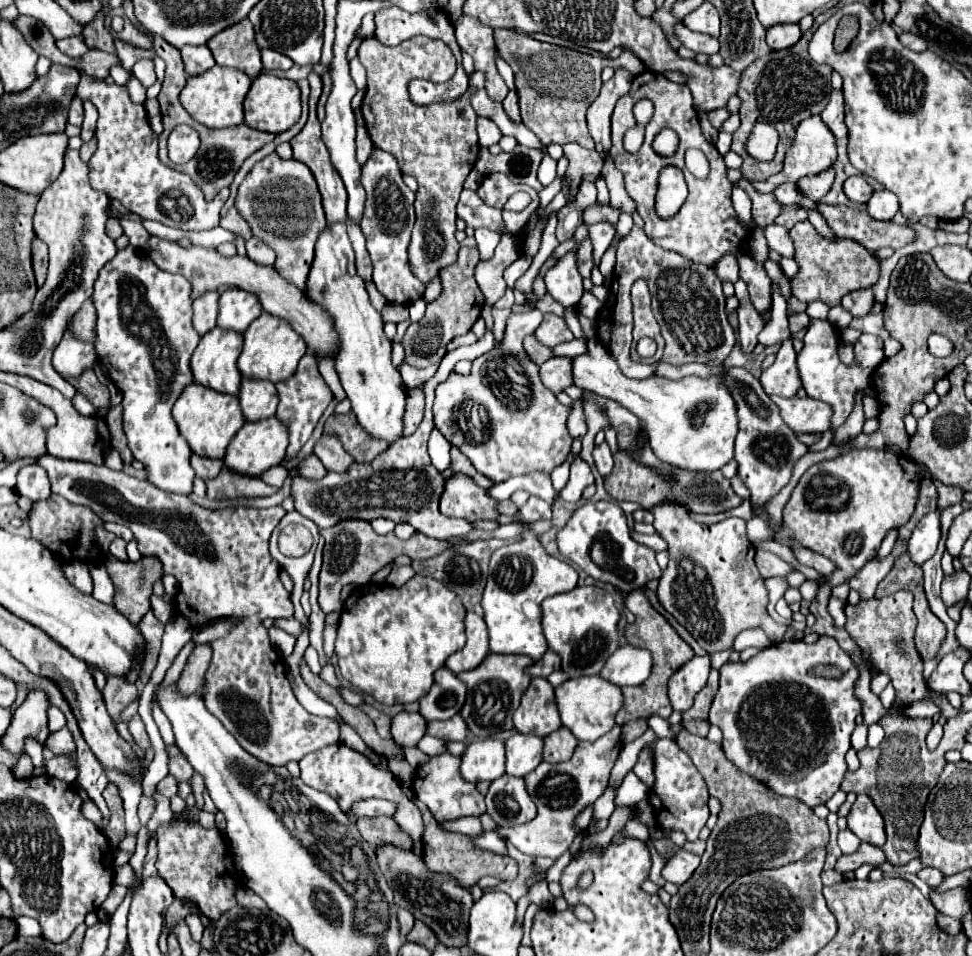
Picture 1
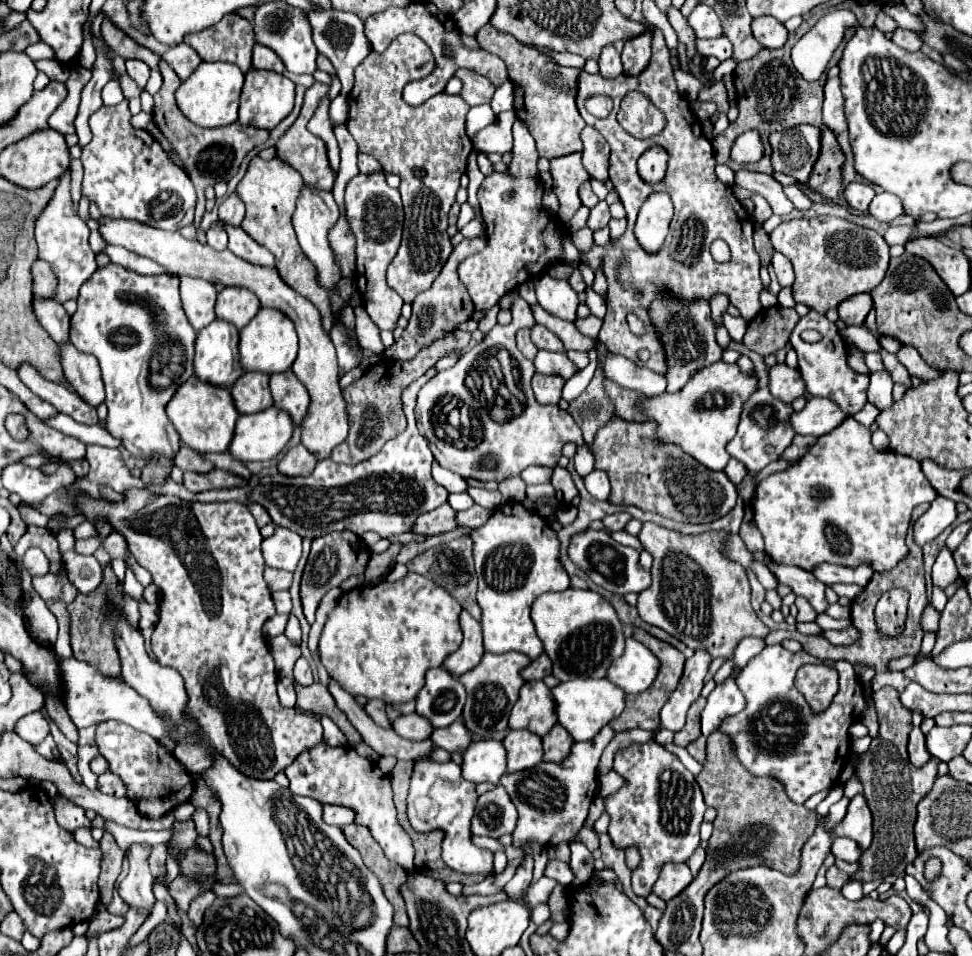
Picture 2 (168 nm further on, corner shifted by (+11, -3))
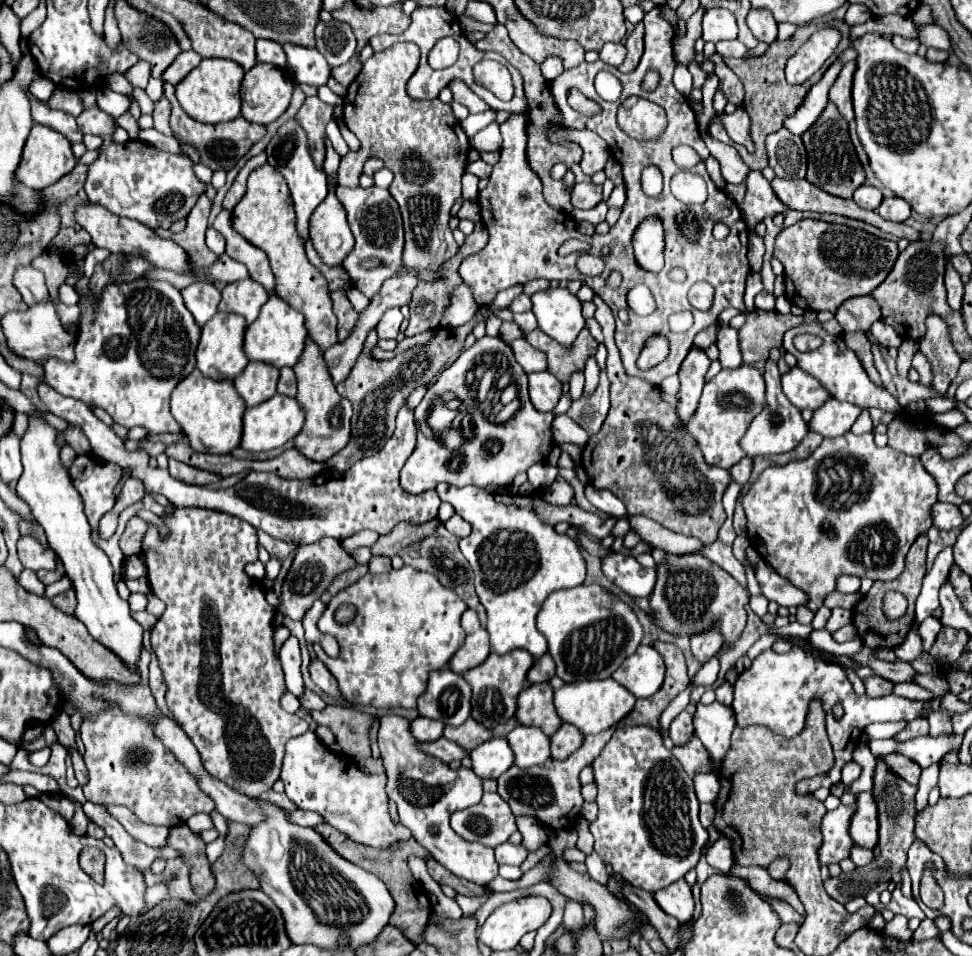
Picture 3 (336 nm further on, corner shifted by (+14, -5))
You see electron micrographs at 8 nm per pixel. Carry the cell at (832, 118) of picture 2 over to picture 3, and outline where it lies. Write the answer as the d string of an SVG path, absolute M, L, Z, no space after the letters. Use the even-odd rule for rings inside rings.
M854 62L844 64L842 72L838 74L836 82L832 84L832 88L830 88L830 92L828 92L828 100L830 100L832 104L836 104L836 108L840 110L840 116L846 118L848 122L854 120L854 112L852 112L852 96L850 96L852 74L854 74Z

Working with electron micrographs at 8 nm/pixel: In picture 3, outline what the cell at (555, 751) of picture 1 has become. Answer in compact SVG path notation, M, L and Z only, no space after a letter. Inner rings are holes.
M562 724L552 736L550 736L550 756L556 760L568 758L572 752L576 752L582 744L582 734L572 724Z

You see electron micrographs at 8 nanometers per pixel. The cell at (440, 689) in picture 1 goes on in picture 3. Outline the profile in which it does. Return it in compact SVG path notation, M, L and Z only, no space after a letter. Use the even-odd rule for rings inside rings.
M440 668L430 674L428 688L418 698L418 712L448 726L460 726L470 716L470 698L470 684L450 668Z

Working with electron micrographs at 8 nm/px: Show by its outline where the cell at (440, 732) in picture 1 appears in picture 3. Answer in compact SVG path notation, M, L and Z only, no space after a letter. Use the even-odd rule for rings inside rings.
M468 718L462 726L446 726L444 728L444 738L448 738L450 742L456 742L460 748L464 750L474 750L478 744L486 742L492 738L492 732L486 730L482 724L478 724L476 720Z

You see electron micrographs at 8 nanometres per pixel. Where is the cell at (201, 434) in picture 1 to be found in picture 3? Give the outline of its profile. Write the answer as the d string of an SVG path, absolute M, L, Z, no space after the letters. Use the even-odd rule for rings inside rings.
M194 370L172 392L170 410L196 452L230 454L234 448L238 448L242 434L242 414L246 406L230 380L212 380L202 376L200 370Z

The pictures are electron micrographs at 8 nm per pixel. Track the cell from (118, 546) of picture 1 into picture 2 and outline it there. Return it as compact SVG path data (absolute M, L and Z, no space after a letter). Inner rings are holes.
M113 530L113 532L103 540L103 548L109 552L111 558L121 558L121 560L125 560L127 542L125 542L123 534L119 534L117 530Z

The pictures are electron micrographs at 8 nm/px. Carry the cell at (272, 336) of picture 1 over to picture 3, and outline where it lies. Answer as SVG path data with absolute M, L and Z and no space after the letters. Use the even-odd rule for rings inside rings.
M272 294L268 298L268 302L262 306L260 316L246 326L246 334L244 334L244 352L250 360L254 362L264 362L276 368L282 366L294 366L296 360L302 354L304 348L304 340L306 340L306 326L304 326L304 316L300 312L296 312L288 302L284 302L280 296Z

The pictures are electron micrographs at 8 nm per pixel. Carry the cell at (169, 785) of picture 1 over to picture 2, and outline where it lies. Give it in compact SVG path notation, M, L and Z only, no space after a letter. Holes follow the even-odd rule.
M103 772L99 778L97 778L97 788L105 794L113 794L113 796L125 796L125 786L123 782L119 780L119 776L111 774L111 772Z

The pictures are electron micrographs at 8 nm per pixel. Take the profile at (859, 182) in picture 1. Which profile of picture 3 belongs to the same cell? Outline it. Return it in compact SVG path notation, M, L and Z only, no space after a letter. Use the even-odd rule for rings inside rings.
M862 184L860 188L856 188L854 192L854 198L852 198L860 208L864 210L876 210L878 204L882 202L882 192L874 186L868 186L868 184Z

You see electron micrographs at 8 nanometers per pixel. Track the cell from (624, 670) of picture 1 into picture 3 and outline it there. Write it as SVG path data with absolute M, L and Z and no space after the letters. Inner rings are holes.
M640 646L636 654L624 660L612 678L636 698L648 698L658 692L664 682L664 662L652 646Z

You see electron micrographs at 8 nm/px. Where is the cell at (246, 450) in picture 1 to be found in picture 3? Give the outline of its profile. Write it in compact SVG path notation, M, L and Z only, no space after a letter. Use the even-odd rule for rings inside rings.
M276 394L268 402L262 402L260 406L248 408L244 412L244 430L242 430L240 448L246 452L268 452L280 448L288 440L292 440L302 426L304 426L304 412L300 410L298 402L294 398Z

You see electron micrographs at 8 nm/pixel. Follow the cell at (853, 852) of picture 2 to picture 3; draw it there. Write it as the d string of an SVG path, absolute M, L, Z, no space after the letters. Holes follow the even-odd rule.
M852 846L852 852L850 852L850 860L856 864L856 866L866 866L872 862L872 850L866 850L862 846Z

